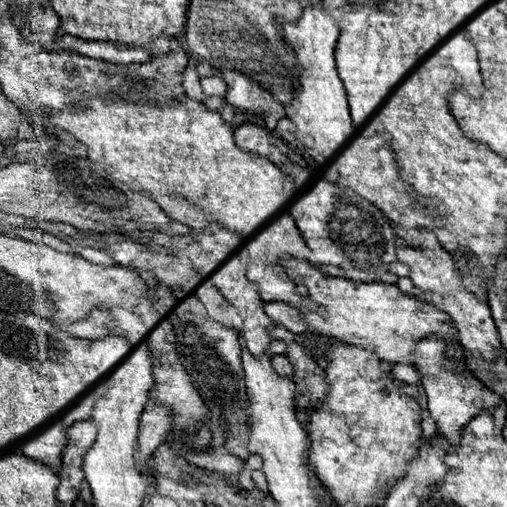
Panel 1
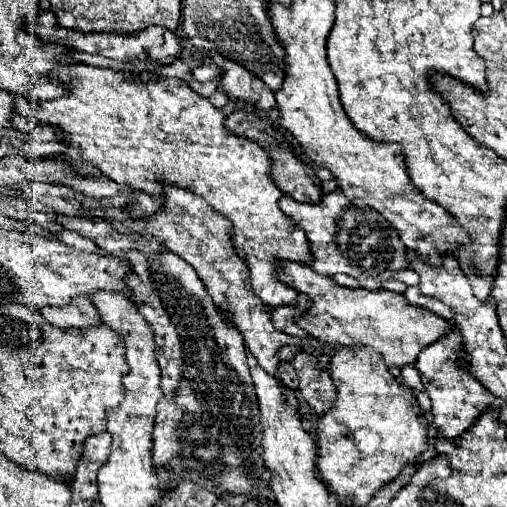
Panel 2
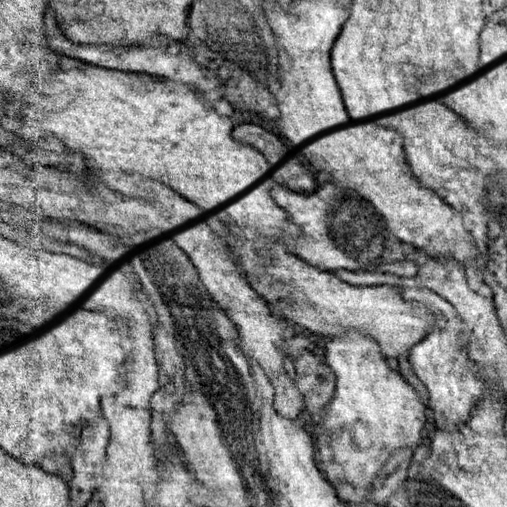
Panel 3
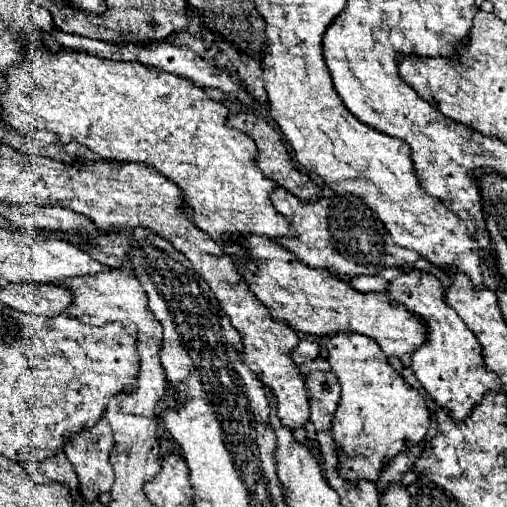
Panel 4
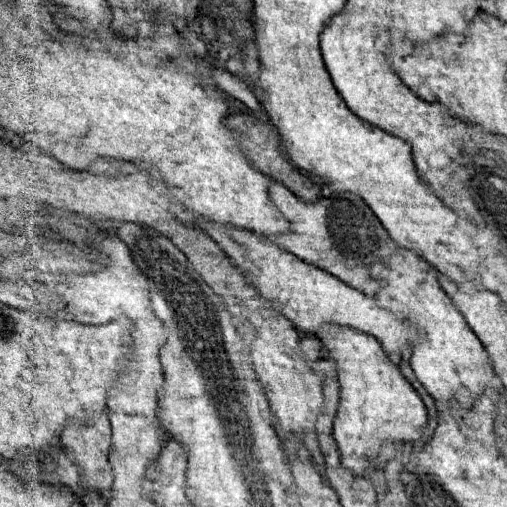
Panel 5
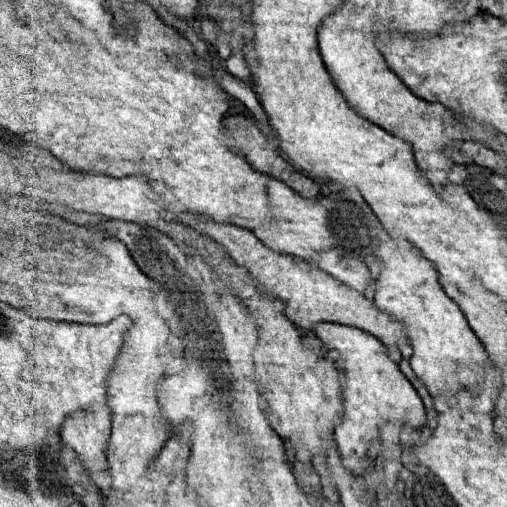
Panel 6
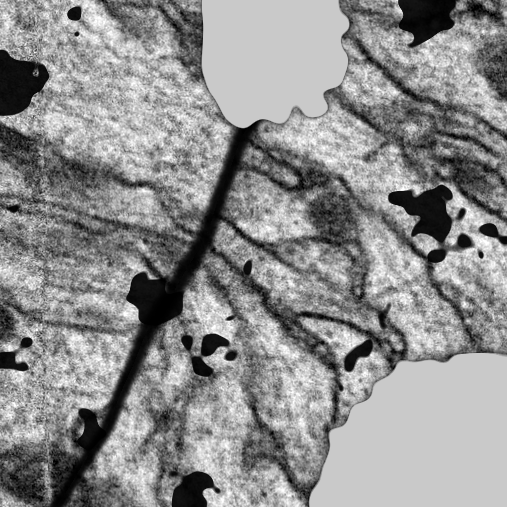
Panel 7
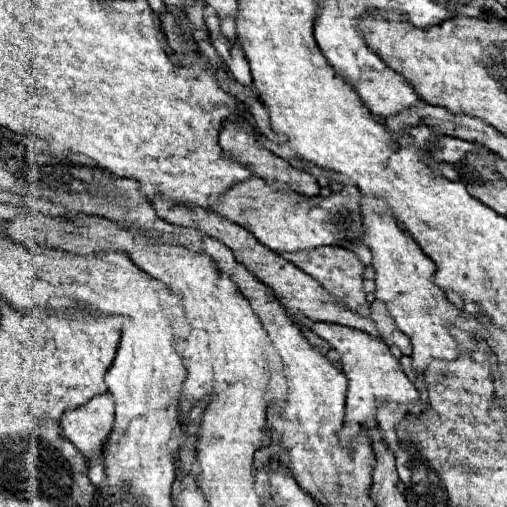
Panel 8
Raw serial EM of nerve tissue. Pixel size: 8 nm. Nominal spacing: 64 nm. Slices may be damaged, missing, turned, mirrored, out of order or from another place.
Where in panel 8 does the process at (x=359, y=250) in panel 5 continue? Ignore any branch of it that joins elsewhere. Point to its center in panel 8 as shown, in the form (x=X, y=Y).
(x=278, y=220)

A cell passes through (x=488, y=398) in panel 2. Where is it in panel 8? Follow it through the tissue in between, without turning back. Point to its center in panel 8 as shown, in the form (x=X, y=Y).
(x=404, y=274)

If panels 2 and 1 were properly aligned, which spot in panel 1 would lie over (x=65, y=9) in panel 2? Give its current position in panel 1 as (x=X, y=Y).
(x=69, y=14)

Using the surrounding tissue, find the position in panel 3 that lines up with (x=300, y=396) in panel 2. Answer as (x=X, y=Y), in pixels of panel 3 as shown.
(x=296, y=389)

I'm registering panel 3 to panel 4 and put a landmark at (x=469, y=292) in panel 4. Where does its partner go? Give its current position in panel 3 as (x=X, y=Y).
(x=465, y=284)

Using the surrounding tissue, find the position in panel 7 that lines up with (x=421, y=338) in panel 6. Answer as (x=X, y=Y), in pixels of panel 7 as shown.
(x=413, y=334)

